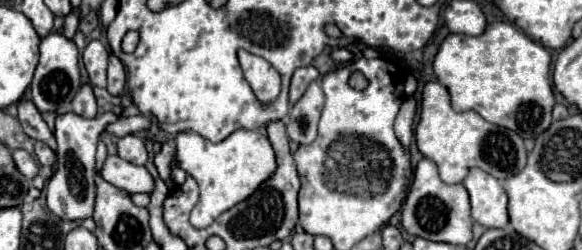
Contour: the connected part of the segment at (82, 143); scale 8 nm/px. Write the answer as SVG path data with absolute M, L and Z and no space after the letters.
M63 112L55 118L55 138L57 138L57 172L49 178L49 186L45 188L47 208L63 218L63 220L85 220L93 214L95 204L95 150L99 142L99 134L103 128L117 120L115 114L107 112L99 118L83 118L75 112Z

